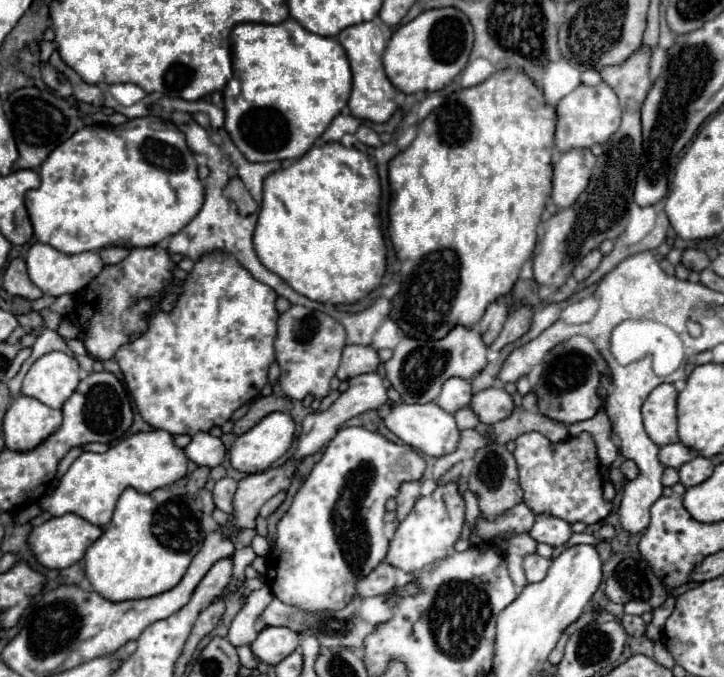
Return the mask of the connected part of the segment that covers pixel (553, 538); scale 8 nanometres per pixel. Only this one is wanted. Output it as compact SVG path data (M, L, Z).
M536 516L536 524L530 530L530 536L536 542L544 542L544 544L556 548L556 546L562 546L568 542L568 538L572 536L572 530L570 530L570 524L560 518Z

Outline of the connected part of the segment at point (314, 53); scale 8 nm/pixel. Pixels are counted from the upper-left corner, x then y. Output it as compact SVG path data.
M284 20L280 24L238 24L230 34L230 56L234 76L224 88L226 130L252 162L296 160L304 156L348 102L352 72L344 48L336 38L324 38L304 30L296 20Z

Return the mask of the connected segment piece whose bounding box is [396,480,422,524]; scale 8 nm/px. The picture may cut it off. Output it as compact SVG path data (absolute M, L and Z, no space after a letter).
M420 480L416 482L404 482L402 488L400 488L400 494L396 496L396 502L398 502L398 510L396 510L396 524L400 524L408 512L412 510L416 498L420 496Z

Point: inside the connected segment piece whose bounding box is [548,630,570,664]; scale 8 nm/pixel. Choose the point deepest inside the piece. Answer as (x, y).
(556, 655)

